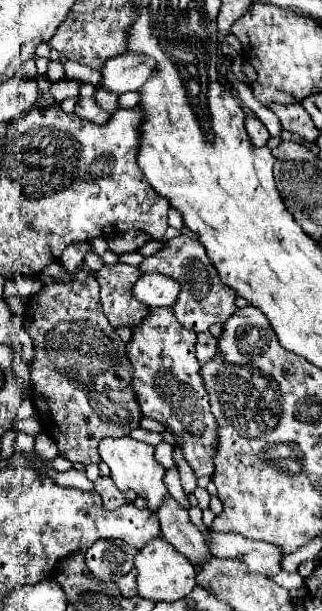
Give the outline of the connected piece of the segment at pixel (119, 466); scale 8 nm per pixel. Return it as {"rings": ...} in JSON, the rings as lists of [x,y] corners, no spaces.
{"rings":[[[120,437],[120,439],[102,439],[100,457],[102,461],[110,467],[110,477],[114,479],[116,487],[120,491],[132,489],[138,497],[142,497],[148,503],[150,511],[158,511],[160,505],[170,497],[168,487],[164,483],[166,469],[154,459],[154,447],[142,441],[134,441],[130,437]]]}

